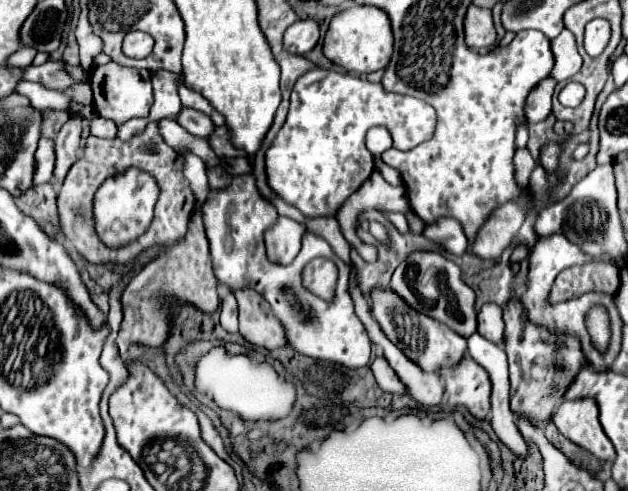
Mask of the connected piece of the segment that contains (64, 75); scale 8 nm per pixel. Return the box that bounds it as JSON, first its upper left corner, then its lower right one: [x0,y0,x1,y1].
[24,59,88,91]

